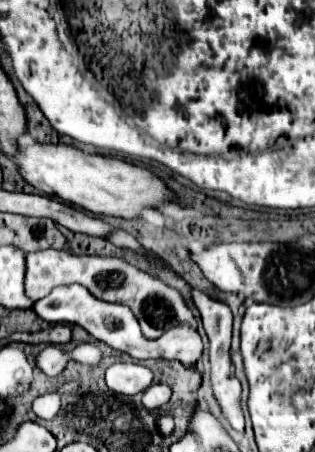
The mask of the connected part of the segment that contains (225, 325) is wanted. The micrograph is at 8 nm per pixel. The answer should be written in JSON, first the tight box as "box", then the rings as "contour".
{"box":[192,290,244,432],"contour":[[[192,290],[192,296],[194,296],[194,304],[198,306],[200,310],[200,316],[202,316],[202,324],[204,324],[204,330],[208,334],[208,340],[210,340],[210,348],[208,348],[208,362],[210,362],[210,372],[212,372],[212,390],[214,390],[214,398],[218,400],[218,406],[220,406],[220,412],[222,412],[222,418],[228,422],[228,426],[236,432],[244,432],[244,416],[242,416],[242,410],[240,410],[240,382],[236,380],[236,376],[232,374],[234,372],[234,366],[230,362],[230,340],[232,340],[232,312],[226,304],[220,304],[218,300],[212,300],[208,298],[204,292],[198,292],[198,290]]]}

